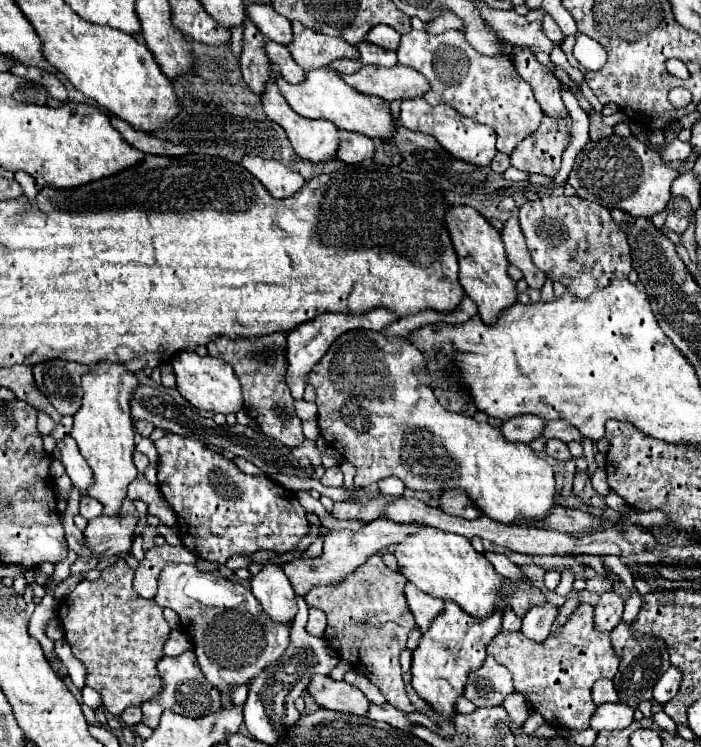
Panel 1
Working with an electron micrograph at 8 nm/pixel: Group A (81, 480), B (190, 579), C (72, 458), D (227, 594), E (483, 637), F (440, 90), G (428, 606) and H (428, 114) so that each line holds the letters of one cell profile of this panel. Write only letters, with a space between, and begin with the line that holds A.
A C
B D
E
F
G
H

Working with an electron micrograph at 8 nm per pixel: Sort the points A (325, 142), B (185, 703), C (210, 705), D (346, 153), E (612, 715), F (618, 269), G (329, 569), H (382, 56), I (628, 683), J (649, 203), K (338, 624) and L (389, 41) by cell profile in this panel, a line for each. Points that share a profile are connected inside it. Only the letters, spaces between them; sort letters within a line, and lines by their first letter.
A
B C
D
E
F
G
H
I
J
K
L

